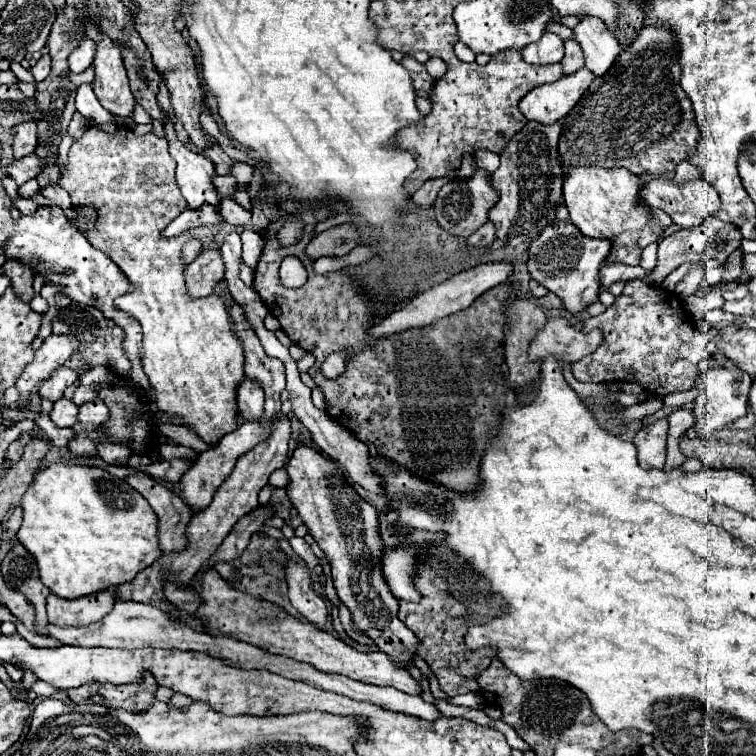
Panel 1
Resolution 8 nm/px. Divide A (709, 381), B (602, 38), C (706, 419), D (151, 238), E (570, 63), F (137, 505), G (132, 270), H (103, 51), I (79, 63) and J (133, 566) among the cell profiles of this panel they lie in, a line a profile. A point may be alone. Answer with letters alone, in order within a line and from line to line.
A C
B
D G
E
F J
H
I

